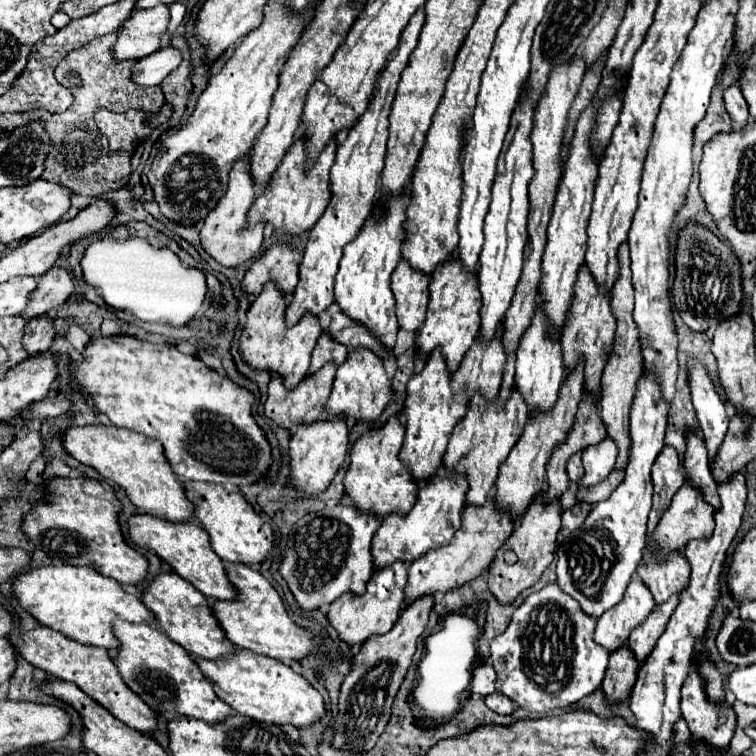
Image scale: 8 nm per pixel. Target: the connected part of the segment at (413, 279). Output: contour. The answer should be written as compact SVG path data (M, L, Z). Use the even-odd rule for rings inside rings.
M400 262L392 272L392 292L396 296L396 316L400 328L416 332L428 312L428 274L416 274L408 262Z

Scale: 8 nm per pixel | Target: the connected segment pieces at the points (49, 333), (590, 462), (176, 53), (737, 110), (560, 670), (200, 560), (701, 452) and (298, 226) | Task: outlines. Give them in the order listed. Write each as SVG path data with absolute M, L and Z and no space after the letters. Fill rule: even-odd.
M44 314L44 318L32 318L26 328L24 328L24 348L26 352L32 354L40 354L50 350L52 342L56 338L56 330L54 330L54 318L50 318L48 314Z
M606 438L596 446L588 446L588 450L582 452L584 474L580 476L578 488L588 488L602 482L612 472L616 464L616 454L618 454L618 448L612 438Z
M160 48L158 52L142 58L132 72L132 80L142 86L160 84L170 72L174 72L182 62L182 54L178 48Z
M738 84L730 86L726 92L724 92L724 100L726 100L726 108L732 116L732 122L734 122L734 128L736 130L742 130L744 126L748 126L750 118L748 118L748 104L744 102L744 96L742 96L742 90Z
M556 582L530 594L512 614L506 632L490 644L492 664L498 674L496 690L512 698L518 706L540 714L550 714L594 692L604 680L610 656L592 638L596 622Z
M136 514L130 520L128 534L134 540L134 544L138 544L144 550L156 552L164 562L168 562L172 566L172 570L178 576L182 576L192 586L196 586L204 596L214 598L214 600L238 598L236 588L232 586L232 582L226 576L224 562L220 562L218 554L212 550L208 532L202 526L198 526L198 522L176 522L174 524L174 522L160 520L150 514Z
M688 434L686 442L688 442L686 458L684 458L686 478L692 480L702 490L706 502L710 502L718 510L720 508L720 500L718 500L718 494L716 494L716 482L714 482L714 478L710 474L706 446L696 434Z
M304 134L296 136L296 140L288 148L284 160L280 162L280 166L274 170L272 178L268 180L264 192L254 200L254 204L248 212L248 222L250 224L266 220L266 222L274 224L274 230L278 234L282 234L282 232L302 234L304 230L312 228L318 222L318 218L324 214L324 210L328 206L328 200L330 200L328 172L330 172L330 166L334 164L334 154L336 154L338 144L336 144L336 138L332 138L328 142L328 146L314 160L314 166L306 168L306 162L308 162L306 142L308 142L308 138Z

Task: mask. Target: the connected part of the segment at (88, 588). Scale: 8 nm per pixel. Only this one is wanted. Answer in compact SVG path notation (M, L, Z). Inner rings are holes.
M42 566L22 572L14 582L14 596L42 626L48 626L80 644L106 650L118 650L120 640L114 636L114 620L132 624L156 624L154 614L142 600L122 588L120 582L102 576L92 568L76 566Z

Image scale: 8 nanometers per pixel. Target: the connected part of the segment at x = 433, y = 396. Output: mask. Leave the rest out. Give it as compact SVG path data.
M440 348L432 350L426 366L416 372L408 386L406 386L406 402L404 402L404 420L406 420L406 438L400 452L404 464L408 464L412 476L416 480L430 478L442 466L442 458L450 440L450 434L456 422L466 414L468 396L466 394L452 394L452 376L448 372L446 360Z

